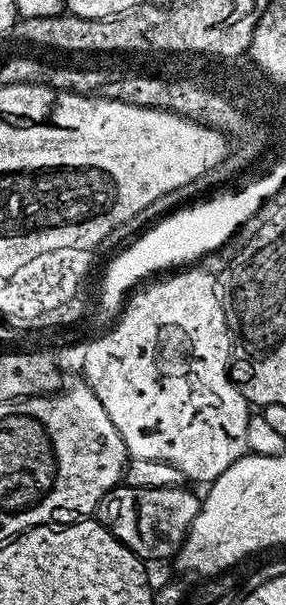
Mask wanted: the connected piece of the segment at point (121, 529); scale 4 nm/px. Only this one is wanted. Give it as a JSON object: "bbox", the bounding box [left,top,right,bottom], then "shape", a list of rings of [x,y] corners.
{"bbox":[99,485,201,562],"shape":[[[172,485],[150,489],[111,489],[99,506],[99,520],[112,537],[119,539],[119,543],[146,562],[172,558],[185,542],[191,523],[201,510],[201,497],[185,488],[189,487]]]}

